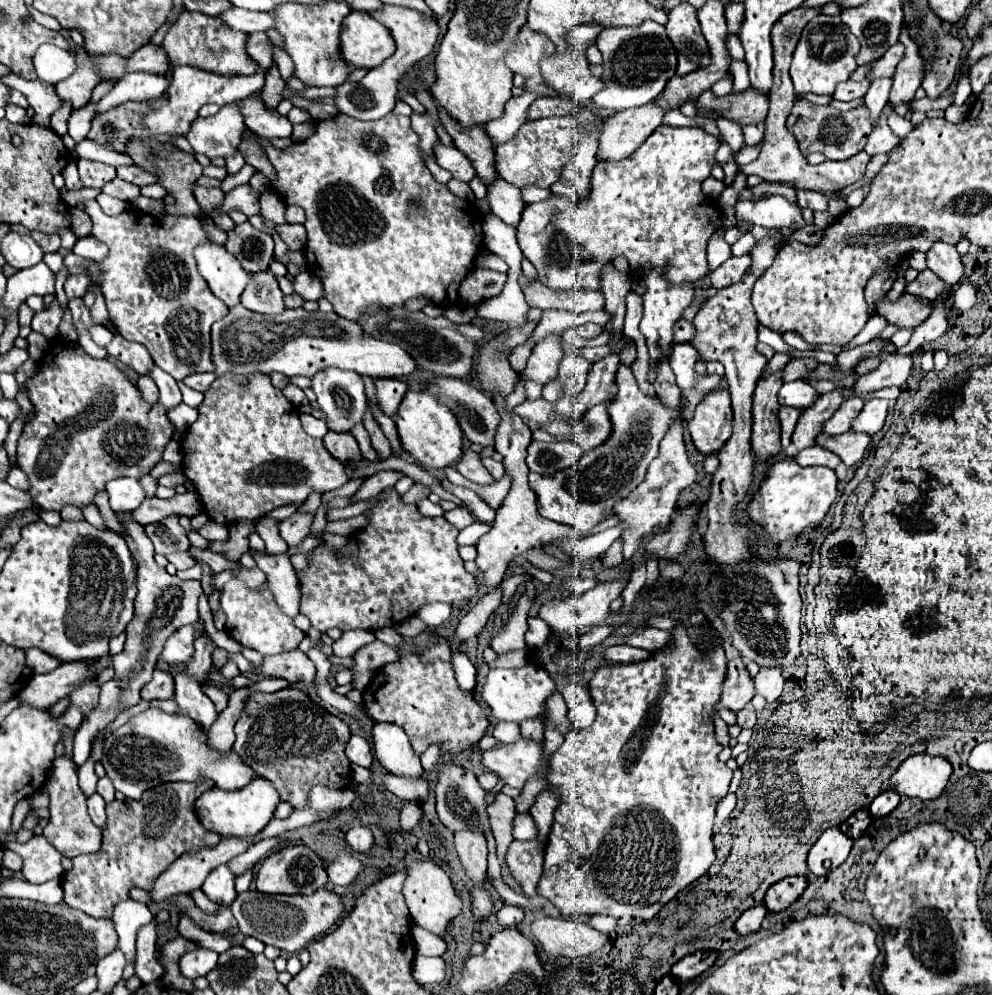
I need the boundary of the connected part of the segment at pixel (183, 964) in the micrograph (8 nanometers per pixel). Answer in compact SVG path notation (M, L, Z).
M196 949L196 951L188 951L180 957L180 973L186 979L196 979L196 977L204 977L208 971L212 971L216 967L218 961L218 953L210 951L210 949Z

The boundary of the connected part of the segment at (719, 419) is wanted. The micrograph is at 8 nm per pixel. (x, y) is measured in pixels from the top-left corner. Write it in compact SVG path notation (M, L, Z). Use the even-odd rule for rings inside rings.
M728 389L708 393L694 411L688 431L694 447L704 453L718 453L732 435L732 407Z

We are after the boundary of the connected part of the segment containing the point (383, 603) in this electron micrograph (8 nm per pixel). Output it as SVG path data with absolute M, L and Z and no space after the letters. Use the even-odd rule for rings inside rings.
M386 489L380 493L378 501L364 511L368 525L346 537L346 545L340 549L320 543L308 561L308 569L296 571L298 591L300 591L300 613L312 621L318 631L328 631L338 627L342 631L366 629L376 631L382 627L396 625L412 615L416 615L428 603L448 603L462 605L476 595L476 581L464 569L464 561L458 555L458 529L454 529L444 517L424 517L414 503L406 505L396 489Z

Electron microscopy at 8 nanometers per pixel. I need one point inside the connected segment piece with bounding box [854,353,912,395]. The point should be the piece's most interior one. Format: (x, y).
(894, 369)

